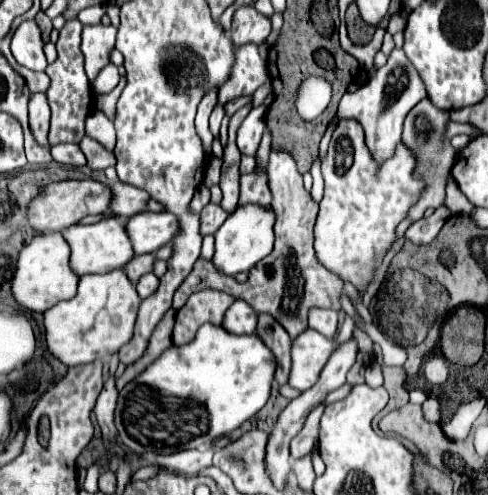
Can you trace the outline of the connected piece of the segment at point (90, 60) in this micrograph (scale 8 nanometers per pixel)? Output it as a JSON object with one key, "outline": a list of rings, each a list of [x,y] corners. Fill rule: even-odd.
{"outline":[[[113,25],[84,26],[81,34],[81,51],[85,59],[85,72],[90,82],[97,77],[97,73],[111,63],[111,51],[115,47],[117,29]]]}

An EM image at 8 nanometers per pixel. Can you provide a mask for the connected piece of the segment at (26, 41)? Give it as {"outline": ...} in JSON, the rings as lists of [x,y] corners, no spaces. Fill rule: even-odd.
{"outline":[[[15,31],[11,39],[11,51],[21,65],[33,71],[45,71],[47,59],[43,53],[43,41],[39,31]]]}

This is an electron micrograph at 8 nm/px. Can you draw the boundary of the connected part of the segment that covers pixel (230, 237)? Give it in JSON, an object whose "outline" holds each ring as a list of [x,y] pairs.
{"outline":[[[259,205],[237,207],[215,233],[215,255],[211,259],[213,267],[225,275],[237,275],[255,267],[255,263],[259,263],[273,249],[273,223],[275,213],[271,209],[263,209]]]}

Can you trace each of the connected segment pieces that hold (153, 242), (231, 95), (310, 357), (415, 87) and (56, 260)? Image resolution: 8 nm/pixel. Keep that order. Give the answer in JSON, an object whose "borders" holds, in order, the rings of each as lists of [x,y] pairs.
{"borders":[[[[141,211],[137,215],[127,217],[125,221],[125,233],[133,243],[135,255],[153,253],[161,245],[171,243],[175,231],[177,231],[177,219],[175,215],[165,211],[161,213]]],[[[241,45],[235,49],[235,63],[229,79],[219,89],[219,103],[225,105],[227,101],[253,95],[265,81],[269,79],[269,71],[265,61],[257,53],[257,45]]],[[[305,329],[291,343],[289,385],[297,391],[307,391],[319,379],[321,369],[335,351],[335,343],[313,329]]],[[[395,49],[387,63],[373,73],[373,77],[361,85],[353,93],[345,93],[337,115],[334,117],[345,117],[345,119],[355,119],[361,123],[365,131],[365,145],[369,147],[373,159],[383,163],[393,155],[401,141],[401,129],[403,129],[403,119],[411,111],[415,103],[419,103],[425,97],[425,87],[415,71],[415,67],[409,63],[405,53],[401,49]]],[[[45,233],[33,237],[17,255],[15,273],[13,273],[13,299],[19,307],[29,309],[33,313],[43,313],[59,301],[73,299],[77,293],[79,277],[69,267],[69,245],[65,243],[61,233]]]]}

